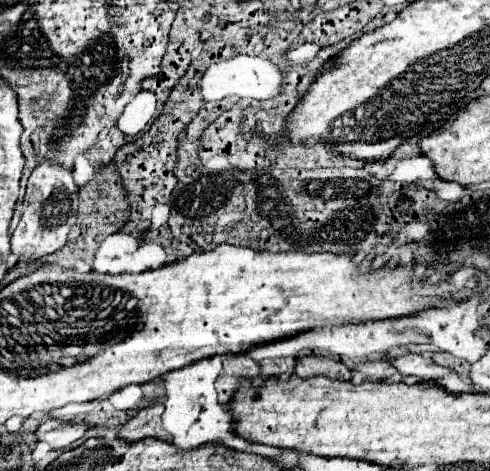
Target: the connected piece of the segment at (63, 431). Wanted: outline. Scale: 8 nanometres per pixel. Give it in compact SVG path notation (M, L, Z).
M47 419L37 427L33 433L37 443L47 443L51 449L63 449L73 445L77 439L83 437L87 425L83 421L71 421L63 423L59 419Z

